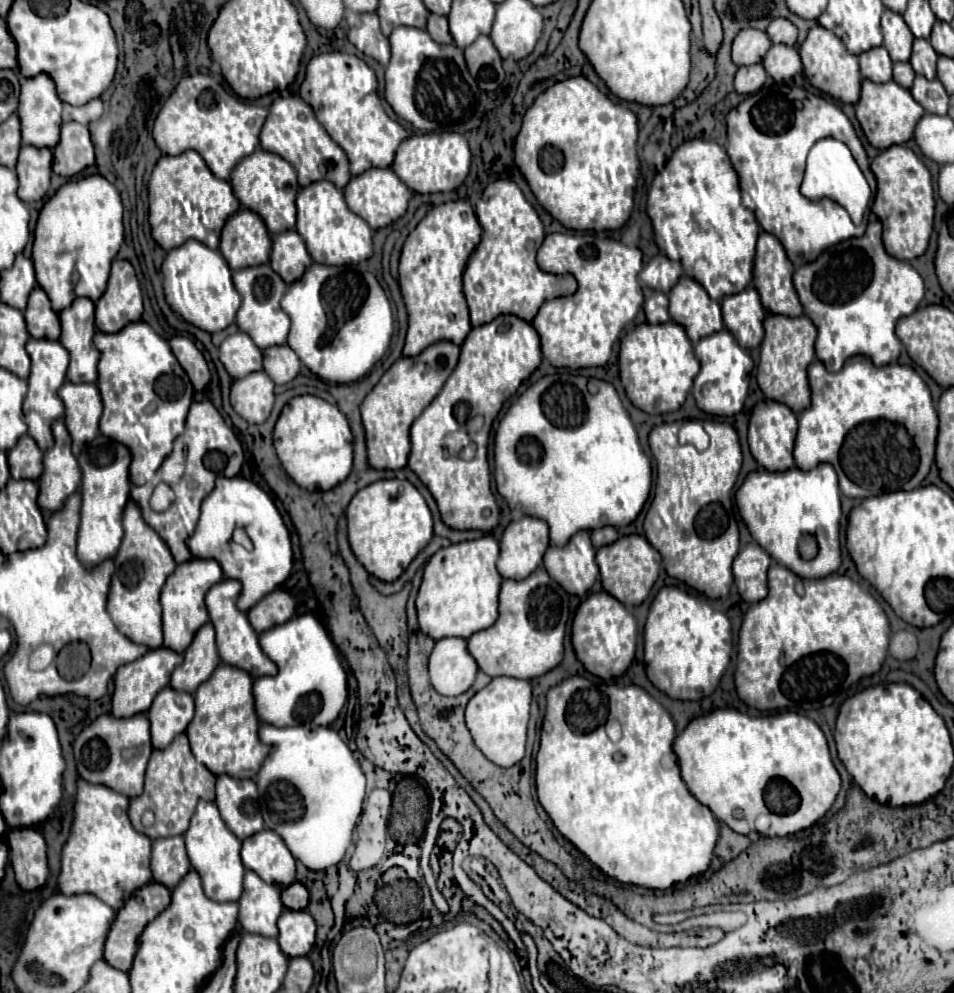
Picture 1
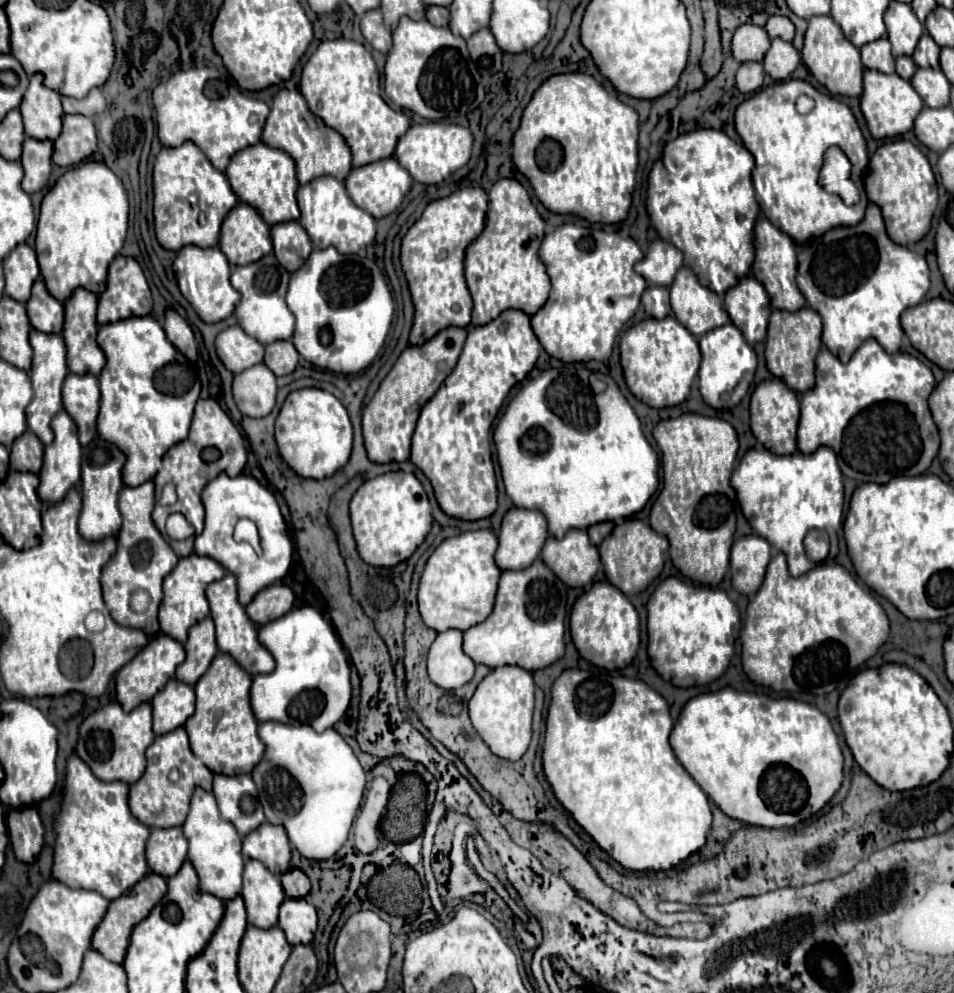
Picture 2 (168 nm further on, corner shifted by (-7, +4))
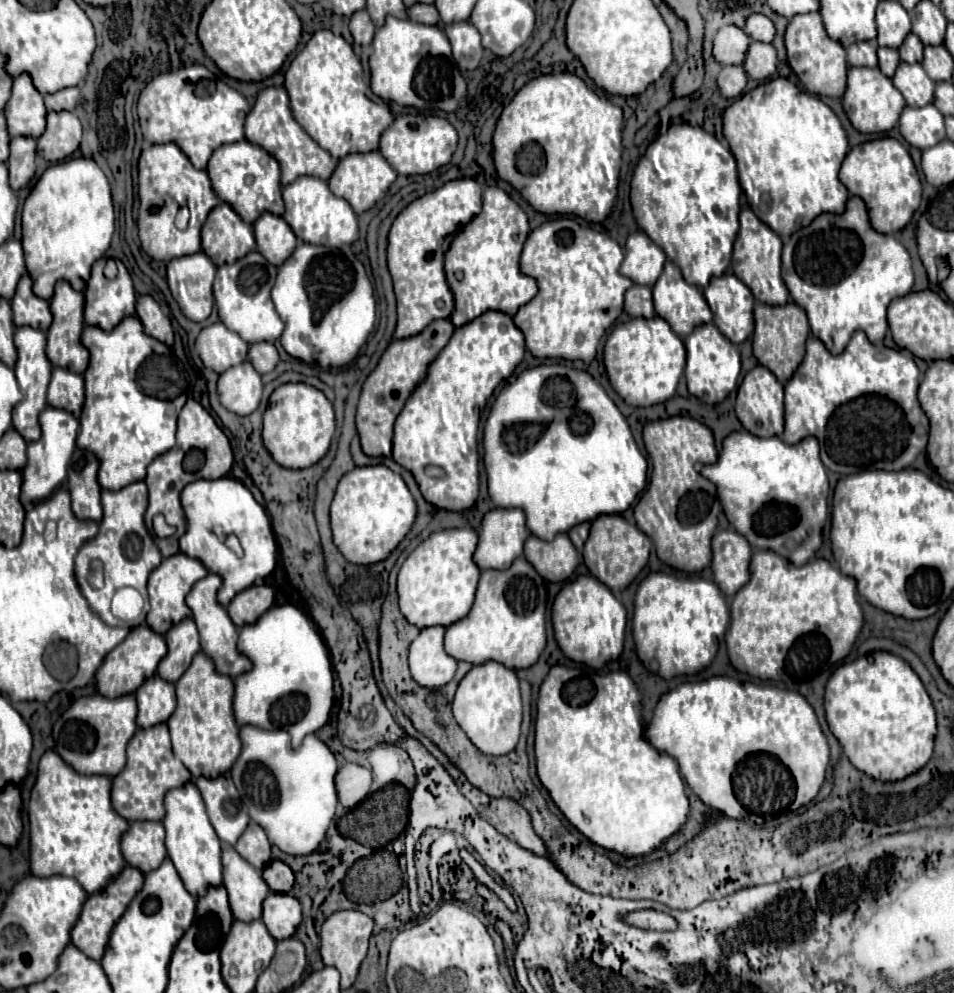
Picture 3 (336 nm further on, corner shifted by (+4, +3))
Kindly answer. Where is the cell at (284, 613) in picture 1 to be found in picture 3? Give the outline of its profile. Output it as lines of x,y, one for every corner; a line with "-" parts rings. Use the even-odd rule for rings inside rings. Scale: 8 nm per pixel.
268,585
250,587
242,593
238,593
232,603
226,607
230,619
240,629
244,625
252,625
258,621
260,615
264,615
274,605
274,591

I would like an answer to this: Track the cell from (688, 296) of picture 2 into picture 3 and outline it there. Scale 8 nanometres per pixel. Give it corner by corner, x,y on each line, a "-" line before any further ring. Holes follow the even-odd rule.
666,261
666,267
664,267
658,283
654,283
654,287
652,287
652,295
654,295
654,309
656,309
656,313
662,319
666,319
670,323
670,327
680,337
686,337
696,327
712,321
712,311
710,311
710,307
706,307
704,291
700,287
696,287
696,285
686,283
682,273
680,273
680,269
672,261

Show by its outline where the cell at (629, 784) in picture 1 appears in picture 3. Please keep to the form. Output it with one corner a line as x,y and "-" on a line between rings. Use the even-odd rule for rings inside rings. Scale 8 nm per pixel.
556,665
550,669
548,677
544,679
542,687
540,687
540,697
538,697
538,715
536,715
536,741
534,741
534,753
536,753
536,769
538,769
538,777
542,781
542,785
548,789
552,801
558,805
558,809
564,813
564,817
582,833
586,835
592,843
608,849
608,851
616,851
622,857
644,857
650,855
652,851
656,851
666,839
670,839
674,833
680,831
680,827
688,821
688,813
690,813
690,801
684,789
684,781
678,773
678,765
676,761
666,755
666,753
658,753
648,739
644,739
644,705
642,705
642,693
638,689
638,685
630,679
628,673
618,671
618,673
608,673
608,675
600,675
588,667
562,667

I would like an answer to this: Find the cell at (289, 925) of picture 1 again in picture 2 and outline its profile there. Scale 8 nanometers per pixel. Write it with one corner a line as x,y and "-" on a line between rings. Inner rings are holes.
285,898
279,910
279,926
291,946
309,944
317,930
317,912
305,898

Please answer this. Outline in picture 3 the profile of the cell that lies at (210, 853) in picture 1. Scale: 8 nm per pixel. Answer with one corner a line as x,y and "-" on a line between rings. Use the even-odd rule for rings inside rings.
186,783
182,787
170,789
164,799
166,817
164,817
164,829
166,829
166,849
168,857
172,859
174,867
178,867
178,875
182,875
182,881
186,883
186,889
194,897
206,895
210,887
222,885
222,841
218,839
202,801
200,791
194,787
194,783

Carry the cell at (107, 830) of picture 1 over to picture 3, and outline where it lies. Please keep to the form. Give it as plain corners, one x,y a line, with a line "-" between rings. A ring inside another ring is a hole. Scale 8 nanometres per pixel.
46,751
38,765
36,785
30,797
30,865
32,875
66,875
76,879
90,895
102,891
110,879
116,879
126,861
120,851
128,821
122,819
110,803
112,781
102,775
76,773
56,751

